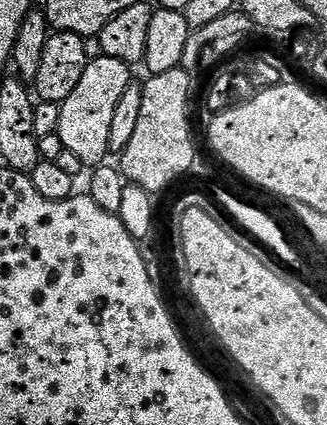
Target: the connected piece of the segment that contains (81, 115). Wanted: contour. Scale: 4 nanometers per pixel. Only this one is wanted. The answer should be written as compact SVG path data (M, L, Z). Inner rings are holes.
M93 57L86 72L82 72L82 80L78 80L78 88L74 88L65 102L60 103L59 145L74 152L74 156L78 156L78 160L82 160L86 168L95 168L107 159L104 157L109 157L110 124L114 120L115 110L118 109L118 100L122 100L122 92L133 85L132 73L122 60Z

